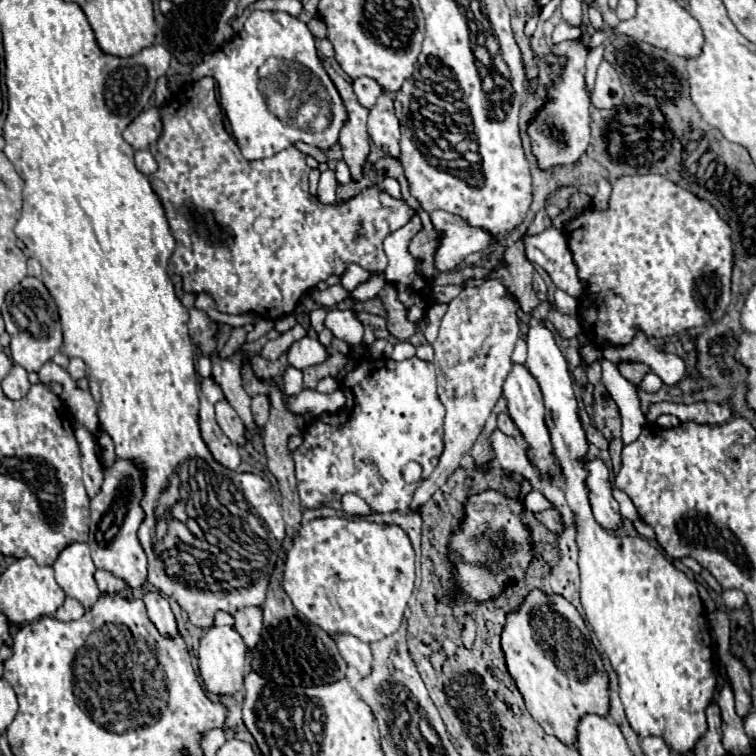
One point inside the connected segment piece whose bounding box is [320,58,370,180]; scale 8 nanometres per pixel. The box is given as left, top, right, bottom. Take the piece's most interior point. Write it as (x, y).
(353, 138)

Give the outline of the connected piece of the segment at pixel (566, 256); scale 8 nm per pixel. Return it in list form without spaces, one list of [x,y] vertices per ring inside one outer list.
[[[548,228],[542,234],[524,238],[524,242],[528,260],[542,266],[556,288],[568,292],[576,300],[582,300],[586,286],[578,278],[576,262],[572,262],[572,252],[568,250],[566,236],[556,228]]]

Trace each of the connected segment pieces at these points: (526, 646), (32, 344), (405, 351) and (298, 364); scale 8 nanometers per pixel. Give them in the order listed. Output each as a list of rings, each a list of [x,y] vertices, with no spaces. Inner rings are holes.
[[[542,590],[528,592],[522,606],[514,612],[508,612],[508,618],[504,622],[504,630],[500,636],[500,644],[502,644],[508,672],[514,678],[528,712],[544,728],[546,734],[556,736],[564,744],[574,744],[576,726],[584,714],[600,714],[600,716],[608,714],[610,696],[608,696],[606,670],[590,640],[590,630],[586,628],[586,622],[582,620],[580,612],[564,596],[546,594]]]
[[[26,276],[20,286],[16,286],[8,296],[2,306],[2,316],[6,322],[6,332],[10,334],[10,350],[12,350],[12,360],[20,364],[26,372],[38,372],[42,364],[54,358],[54,354],[62,346],[62,330],[60,330],[60,318],[58,318],[58,308],[38,278]]]
[[[398,342],[398,344],[394,346],[392,358],[394,358],[394,360],[406,360],[406,358],[410,358],[410,356],[414,356],[414,354],[416,354],[416,348],[414,348],[410,342]]]
[[[304,336],[302,340],[294,342],[288,350],[288,362],[300,370],[322,364],[326,358],[328,358],[326,348],[318,342],[318,338],[310,338],[310,336]]]

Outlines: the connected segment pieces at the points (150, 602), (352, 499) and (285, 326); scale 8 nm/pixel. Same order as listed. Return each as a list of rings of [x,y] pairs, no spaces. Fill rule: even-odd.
[[[148,592],[144,596],[144,604],[148,610],[148,618],[158,628],[158,632],[166,634],[168,638],[174,638],[178,634],[178,626],[176,626],[176,618],[170,610],[168,598],[164,598],[160,592]]]
[[[346,494],[342,498],[342,508],[350,516],[368,516],[368,514],[374,514],[374,510],[362,498],[358,498],[356,494]]]
[[[289,314],[275,321],[275,330],[283,334],[293,328],[297,324],[297,320],[294,314]]]

